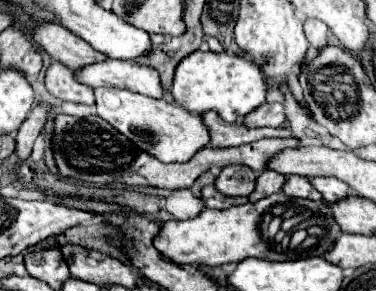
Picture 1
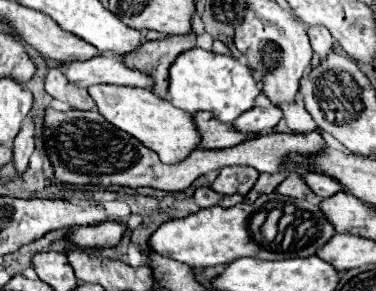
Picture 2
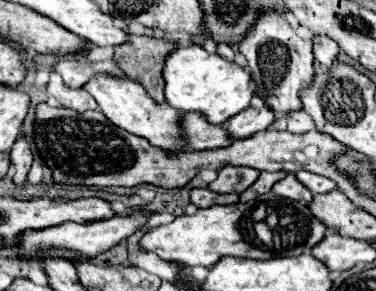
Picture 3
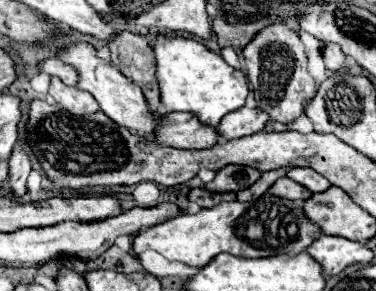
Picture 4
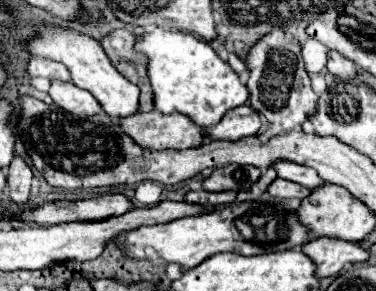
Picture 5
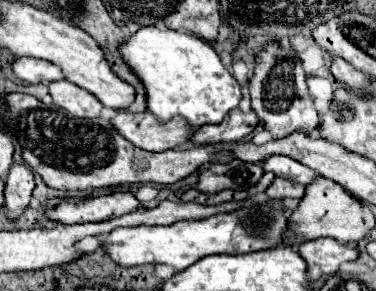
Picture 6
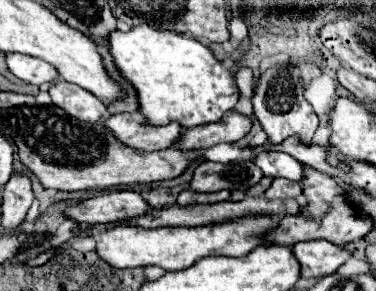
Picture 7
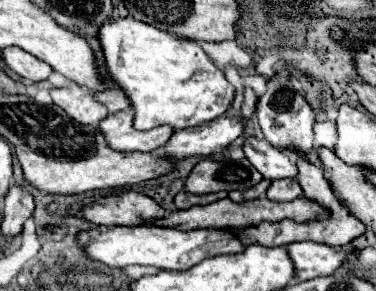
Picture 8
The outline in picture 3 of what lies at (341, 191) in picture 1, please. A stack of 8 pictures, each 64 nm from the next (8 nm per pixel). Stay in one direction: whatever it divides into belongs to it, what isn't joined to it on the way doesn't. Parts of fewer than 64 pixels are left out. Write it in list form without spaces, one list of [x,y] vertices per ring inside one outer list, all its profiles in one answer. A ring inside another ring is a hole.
[[[300,170],[296,172],[296,178],[314,194],[324,194],[324,192],[330,192],[336,188],[336,184],[324,176],[316,176],[314,172],[308,172],[308,170]]]

